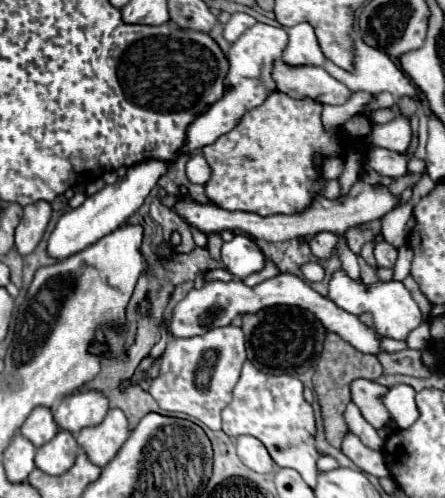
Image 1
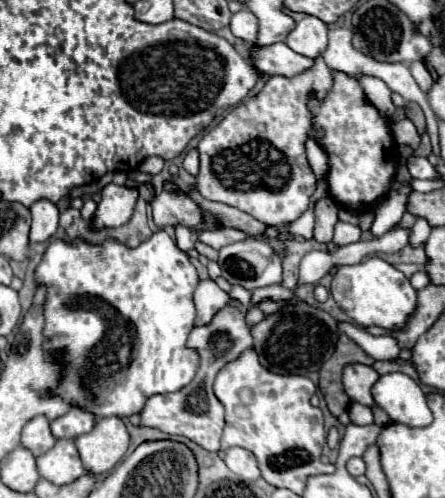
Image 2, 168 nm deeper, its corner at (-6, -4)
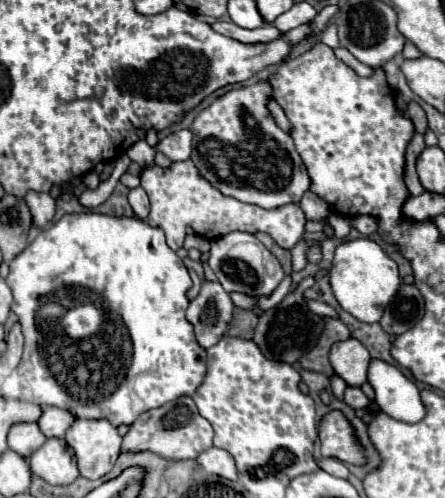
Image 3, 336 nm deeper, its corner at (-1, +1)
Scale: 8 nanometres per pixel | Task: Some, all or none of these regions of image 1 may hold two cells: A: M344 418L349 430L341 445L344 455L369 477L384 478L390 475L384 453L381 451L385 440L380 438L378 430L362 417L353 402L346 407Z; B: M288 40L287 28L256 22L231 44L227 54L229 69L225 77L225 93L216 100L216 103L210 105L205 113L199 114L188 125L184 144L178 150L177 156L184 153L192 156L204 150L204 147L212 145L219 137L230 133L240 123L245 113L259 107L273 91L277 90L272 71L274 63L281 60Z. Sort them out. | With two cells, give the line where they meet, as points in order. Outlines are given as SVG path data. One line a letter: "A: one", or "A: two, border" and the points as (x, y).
A: two, border (349, 432), (353, 432), (368, 446), (380, 450)
B: one

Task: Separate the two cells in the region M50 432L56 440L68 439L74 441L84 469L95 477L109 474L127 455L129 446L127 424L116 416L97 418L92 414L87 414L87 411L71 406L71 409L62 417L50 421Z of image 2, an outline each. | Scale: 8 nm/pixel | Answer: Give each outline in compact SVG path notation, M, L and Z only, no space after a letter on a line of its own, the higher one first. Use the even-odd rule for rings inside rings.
M71 406L71 409L62 417L50 421L50 432L56 440L68 439L74 441L79 435L90 432L95 421L97 421L97 417L94 415Z
M97 418L94 427L74 440L84 469L95 477L107 475L127 455L129 433L121 418Z

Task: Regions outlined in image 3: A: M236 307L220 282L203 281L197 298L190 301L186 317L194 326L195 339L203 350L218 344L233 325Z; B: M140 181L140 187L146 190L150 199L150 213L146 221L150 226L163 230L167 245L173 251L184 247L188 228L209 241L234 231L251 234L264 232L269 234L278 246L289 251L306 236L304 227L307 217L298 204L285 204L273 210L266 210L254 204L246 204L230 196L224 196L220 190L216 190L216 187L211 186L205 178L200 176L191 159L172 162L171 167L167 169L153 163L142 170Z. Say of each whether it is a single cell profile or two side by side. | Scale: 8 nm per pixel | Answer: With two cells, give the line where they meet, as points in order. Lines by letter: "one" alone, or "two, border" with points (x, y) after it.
A: one
B: one

